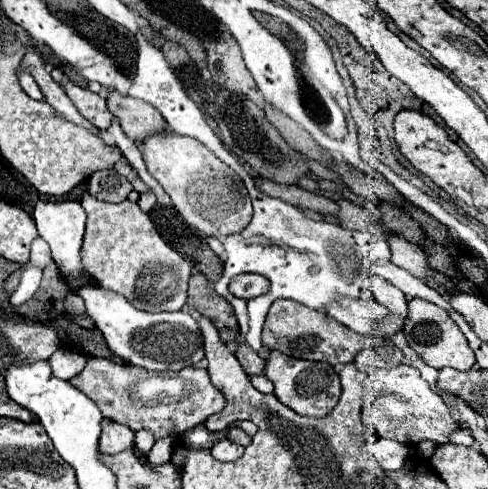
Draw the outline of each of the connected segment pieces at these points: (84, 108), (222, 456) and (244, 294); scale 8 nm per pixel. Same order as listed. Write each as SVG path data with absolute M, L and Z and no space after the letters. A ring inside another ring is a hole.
M71 81L63 83L63 89L65 89L67 97L73 101L73 105L77 107L77 111L87 121L91 121L97 129L107 129L111 125L113 113L107 109L107 101L103 97L99 97L97 93L89 91L85 87L79 87Z
M223 439L223 441L217 441L211 447L211 455L217 461L233 461L233 459L239 459L243 455L243 447L241 445L235 445L235 443L227 441L227 439Z
M241 273L231 279L229 291L239 299L253 299L257 295L263 295L269 289L269 281L263 275L255 273Z

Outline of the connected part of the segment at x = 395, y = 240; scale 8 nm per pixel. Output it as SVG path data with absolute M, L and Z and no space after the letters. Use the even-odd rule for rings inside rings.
M389 235L389 247L391 247L391 261L403 269L407 269L417 279L427 279L431 273L427 255L421 247L409 243L407 239L399 235Z

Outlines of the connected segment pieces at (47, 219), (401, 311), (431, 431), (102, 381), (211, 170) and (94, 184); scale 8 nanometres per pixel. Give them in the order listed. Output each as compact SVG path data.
M41 201L41 203L37 203L37 207L33 211L33 219L35 219L39 235L49 243L51 255L60 273L71 280L80 280L84 272L80 254L81 241L83 241L85 219L87 219L87 213L81 207L81 203L79 201L57 201L57 203Z
M375 277L371 283L371 291L375 293L375 299L379 305L387 307L387 317L383 321L379 321L379 331L377 337L391 337L397 331L403 329L403 321L407 317L407 301L405 295L391 285L389 281L385 281L383 277Z
M399 365L395 369L365 369L365 407L363 423L373 427L383 439L393 439L405 445L417 445L431 439L435 443L447 443L447 435L457 429L455 419L449 415L445 401L431 391L429 383L419 375L419 369Z
M89 357L85 369L71 381L81 393L85 393L101 409L103 417L127 425L133 431L149 429L157 439L171 431L183 433L193 429L209 415L221 413L227 405L223 393L211 383L207 369L185 367L177 373L169 371L145 371L133 365L117 365L109 359Z
M161 133L151 135L141 145L141 153L149 173L161 183L189 227L199 229L205 237L223 239L241 233L249 225L253 209L243 181L205 145L177 133Z
M103 169L103 171L93 173L93 177L89 179L89 189L87 191L101 201L121 203L121 201L127 199L127 195L133 191L133 187L115 169Z

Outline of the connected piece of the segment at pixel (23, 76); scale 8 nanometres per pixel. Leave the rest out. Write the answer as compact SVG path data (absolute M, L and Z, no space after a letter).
M19 71L17 77L19 77L19 85L21 85L21 89L23 89L29 97L33 97L33 99L43 99L43 95L41 95L41 91L39 91L35 79L33 79L29 73Z

